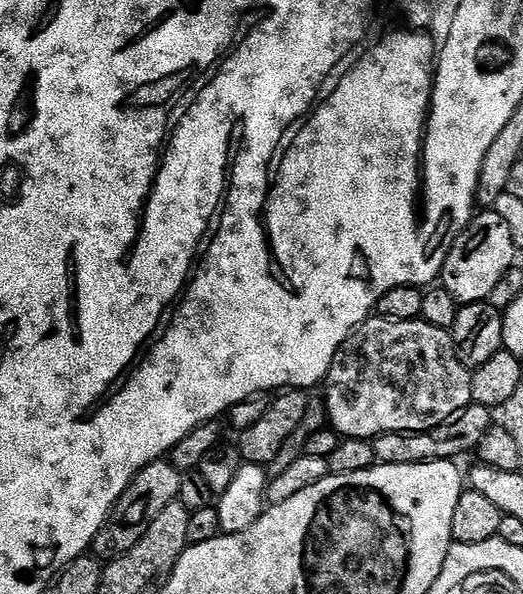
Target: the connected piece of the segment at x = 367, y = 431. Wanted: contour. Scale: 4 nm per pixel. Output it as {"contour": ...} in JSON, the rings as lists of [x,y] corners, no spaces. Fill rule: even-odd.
{"contour":[[[371,317],[359,325],[336,353],[324,380],[324,402],[329,426],[339,436],[348,439],[369,439],[388,433],[431,431],[436,425],[447,423],[474,402],[472,371],[465,367],[454,352],[450,331],[431,323],[409,319],[397,323],[391,319]]]}

